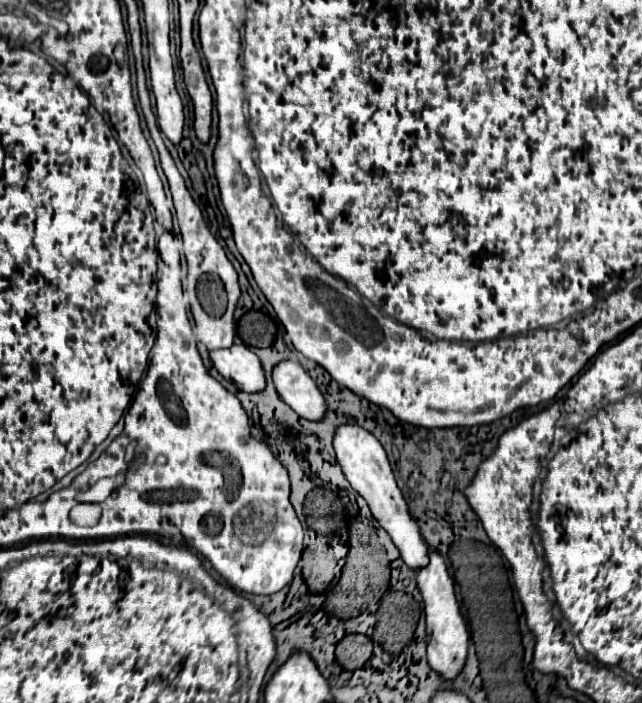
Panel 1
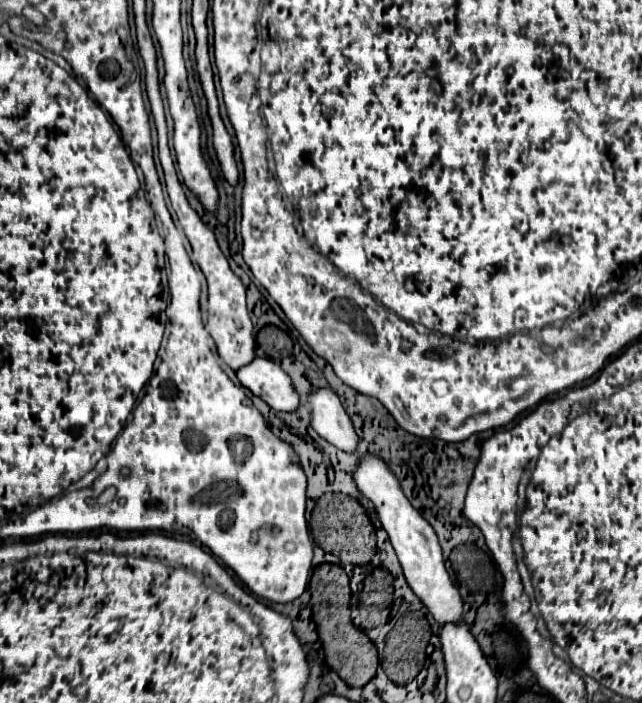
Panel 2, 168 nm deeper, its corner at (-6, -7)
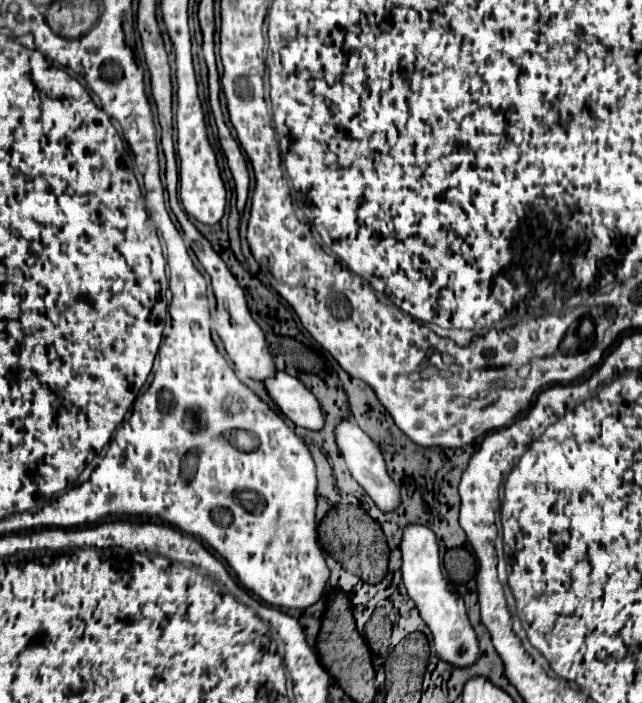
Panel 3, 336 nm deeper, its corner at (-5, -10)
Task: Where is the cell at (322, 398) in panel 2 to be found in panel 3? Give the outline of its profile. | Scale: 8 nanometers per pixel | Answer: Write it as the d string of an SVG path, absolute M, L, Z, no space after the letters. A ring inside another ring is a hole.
M343 416L337 426L335 426L335 442L337 442L337 448L341 452L341 456L345 458L347 462L347 468L351 472L351 476L365 488L365 492L375 500L375 504L383 510L383 512L389 512L389 510L395 510L399 504L401 504L401 494L399 494L399 486L389 478L387 474L387 468L385 468L385 462L383 462L383 456L381 456L381 450L379 446L357 426L355 418L353 416Z

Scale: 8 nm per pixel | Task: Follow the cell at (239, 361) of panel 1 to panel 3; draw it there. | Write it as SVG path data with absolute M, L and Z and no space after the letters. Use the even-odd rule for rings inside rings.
M277 370L275 376L263 380L263 386L277 408L295 424L309 430L319 430L323 426L323 412L315 396L287 372Z

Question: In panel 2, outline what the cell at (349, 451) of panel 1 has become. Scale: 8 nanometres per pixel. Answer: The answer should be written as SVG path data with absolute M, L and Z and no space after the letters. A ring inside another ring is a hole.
M366 455L354 473L354 481L356 481L360 493L372 501L376 515L380 517L382 527L386 529L386 533L392 541L392 547L398 555L406 583L410 585L414 595L422 601L422 605L430 611L430 615L436 619L438 625L464 621L464 601L460 597L458 587L454 587L454 583L446 571L438 537L436 537L432 525L404 497L400 483L394 477L394 473L388 469L388 465L380 457Z

